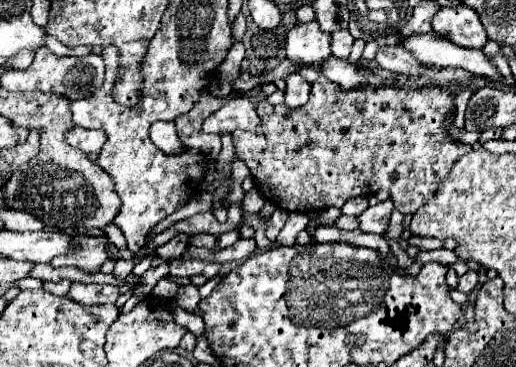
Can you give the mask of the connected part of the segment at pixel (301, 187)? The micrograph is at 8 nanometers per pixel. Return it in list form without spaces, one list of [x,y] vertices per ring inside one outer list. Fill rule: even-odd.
[[[318,77],[312,83],[310,101],[304,107],[290,109],[286,105],[258,103],[258,115],[262,123],[254,131],[234,131],[232,141],[236,157],[242,159],[252,177],[256,189],[272,205],[284,211],[320,211],[326,207],[342,207],[346,199],[356,195],[374,195],[384,189],[390,193],[394,207],[402,213],[416,213],[426,205],[436,189],[436,177],[446,177],[456,159],[472,145],[454,141],[448,133],[446,121],[454,115],[456,93],[446,87],[432,87],[428,91],[400,91],[394,87],[356,91],[342,91],[336,83]]]

